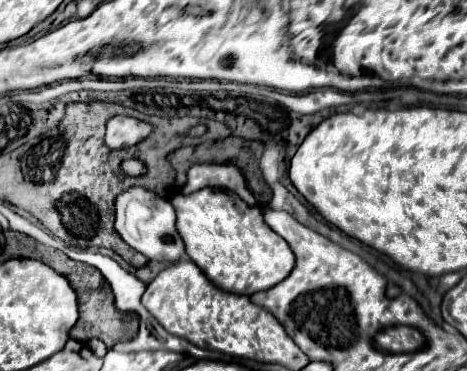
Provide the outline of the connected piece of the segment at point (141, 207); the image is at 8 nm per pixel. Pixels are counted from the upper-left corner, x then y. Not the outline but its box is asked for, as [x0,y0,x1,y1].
[116,188,184,262]

